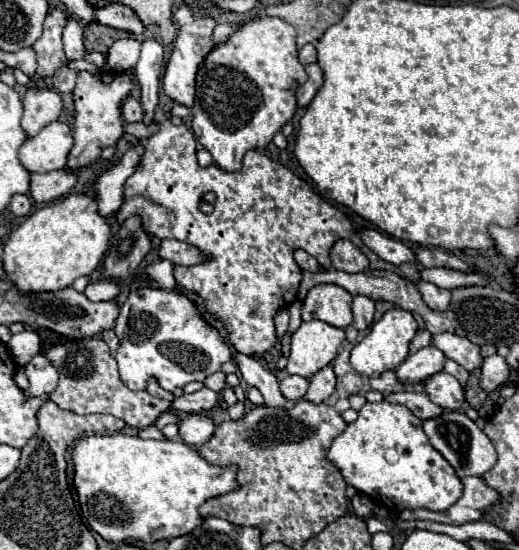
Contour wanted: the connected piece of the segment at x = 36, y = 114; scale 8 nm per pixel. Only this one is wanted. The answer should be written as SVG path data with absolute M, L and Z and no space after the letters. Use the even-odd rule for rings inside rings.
M28 89L24 99L22 129L28 137L34 137L42 127L58 121L62 113L62 99L50 89Z

